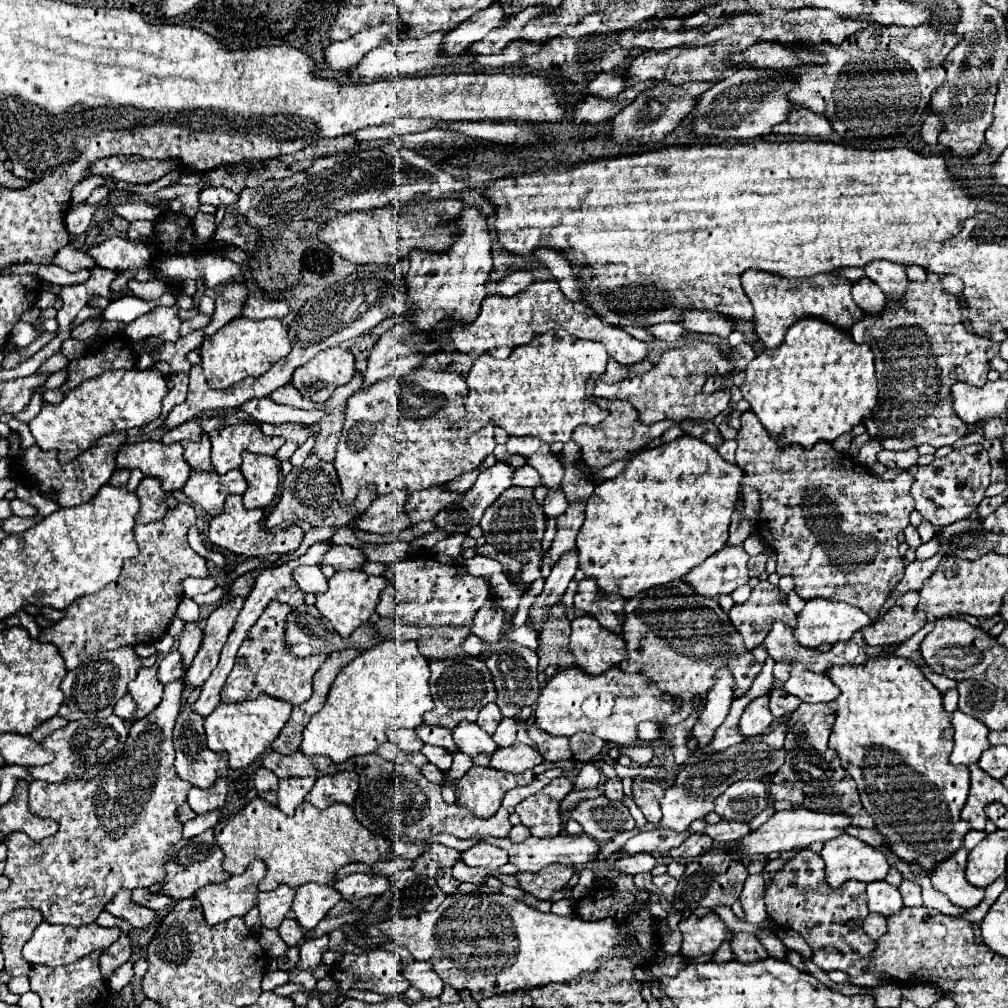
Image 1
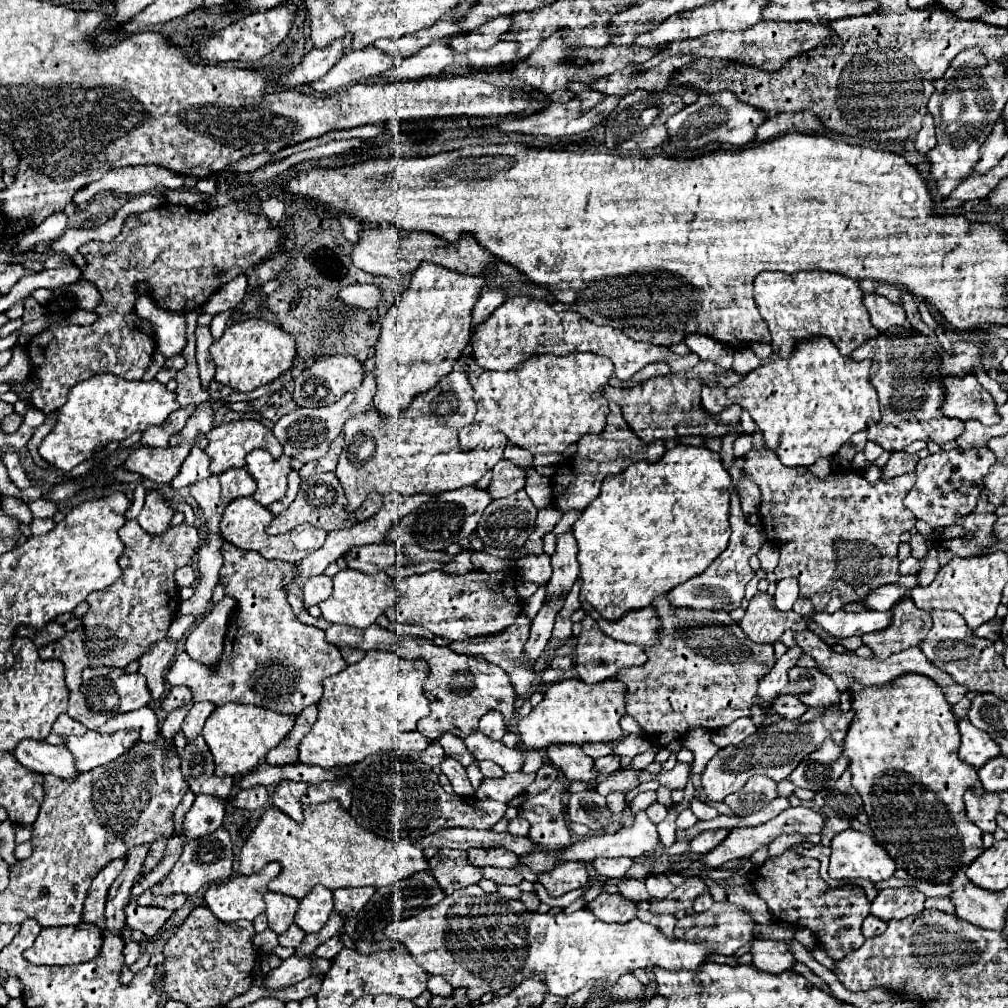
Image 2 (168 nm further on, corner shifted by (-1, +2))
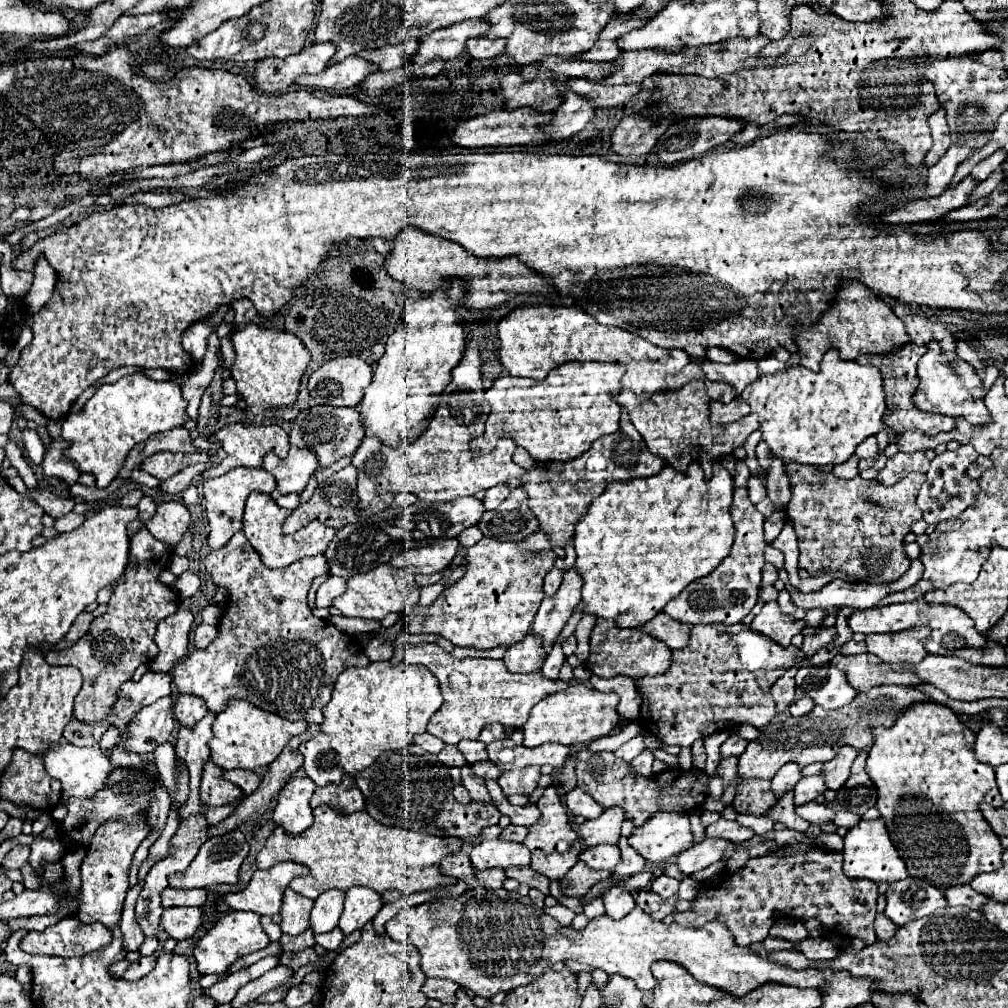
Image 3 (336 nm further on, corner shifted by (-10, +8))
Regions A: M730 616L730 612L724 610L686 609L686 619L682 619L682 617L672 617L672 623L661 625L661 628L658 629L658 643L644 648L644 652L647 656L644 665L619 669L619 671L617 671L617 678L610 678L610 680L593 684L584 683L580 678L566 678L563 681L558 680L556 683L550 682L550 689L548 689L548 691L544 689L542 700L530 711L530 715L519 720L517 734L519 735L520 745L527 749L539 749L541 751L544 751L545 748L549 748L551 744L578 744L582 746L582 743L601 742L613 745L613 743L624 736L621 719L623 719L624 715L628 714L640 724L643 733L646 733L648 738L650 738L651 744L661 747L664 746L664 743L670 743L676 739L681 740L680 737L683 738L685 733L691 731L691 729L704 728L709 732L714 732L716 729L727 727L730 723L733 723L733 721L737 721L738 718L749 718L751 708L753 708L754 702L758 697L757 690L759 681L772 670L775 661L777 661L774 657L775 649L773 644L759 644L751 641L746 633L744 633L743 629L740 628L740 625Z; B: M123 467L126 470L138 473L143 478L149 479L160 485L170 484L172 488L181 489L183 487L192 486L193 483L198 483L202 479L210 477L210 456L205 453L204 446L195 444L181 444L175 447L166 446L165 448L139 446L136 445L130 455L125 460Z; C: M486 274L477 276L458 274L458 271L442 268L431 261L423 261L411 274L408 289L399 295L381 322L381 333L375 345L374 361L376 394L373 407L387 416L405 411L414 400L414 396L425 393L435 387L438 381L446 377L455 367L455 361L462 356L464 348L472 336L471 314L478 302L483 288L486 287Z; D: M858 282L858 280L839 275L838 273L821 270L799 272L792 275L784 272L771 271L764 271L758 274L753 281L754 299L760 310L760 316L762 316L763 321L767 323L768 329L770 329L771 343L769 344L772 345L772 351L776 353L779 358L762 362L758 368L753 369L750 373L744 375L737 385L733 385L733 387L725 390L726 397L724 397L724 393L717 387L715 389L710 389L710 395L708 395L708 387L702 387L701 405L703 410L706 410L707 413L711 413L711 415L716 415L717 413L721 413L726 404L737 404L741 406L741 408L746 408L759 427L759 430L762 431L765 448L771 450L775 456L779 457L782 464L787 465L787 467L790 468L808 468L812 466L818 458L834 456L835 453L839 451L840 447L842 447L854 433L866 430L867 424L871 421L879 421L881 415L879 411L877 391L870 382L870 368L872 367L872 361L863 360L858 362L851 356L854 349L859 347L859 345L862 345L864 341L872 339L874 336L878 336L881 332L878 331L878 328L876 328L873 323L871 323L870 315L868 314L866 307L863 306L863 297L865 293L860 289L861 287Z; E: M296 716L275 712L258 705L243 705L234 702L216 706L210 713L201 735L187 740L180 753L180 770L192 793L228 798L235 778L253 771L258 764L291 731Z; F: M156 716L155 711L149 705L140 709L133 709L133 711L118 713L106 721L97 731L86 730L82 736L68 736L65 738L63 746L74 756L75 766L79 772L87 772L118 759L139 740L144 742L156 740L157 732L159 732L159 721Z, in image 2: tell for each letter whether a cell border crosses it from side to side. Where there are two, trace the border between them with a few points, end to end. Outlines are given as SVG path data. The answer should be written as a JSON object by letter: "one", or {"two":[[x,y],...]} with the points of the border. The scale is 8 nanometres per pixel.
{"A":{"two":[[616,678],[622,682],[626,689],[625,711],[627,713]]},"B":{"two":[[191,446],[179,471],[170,481],[170,484]]},"C":"one","D":{"two":[[850,356],[843,355],[827,336],[812,335],[800,339],[786,357],[779,358]]},"E":{"two":[[201,735],[212,755],[214,770],[219,775],[235,777]]},"F":{"two":[[97,731],[108,733],[131,728],[137,732],[140,739]]}}

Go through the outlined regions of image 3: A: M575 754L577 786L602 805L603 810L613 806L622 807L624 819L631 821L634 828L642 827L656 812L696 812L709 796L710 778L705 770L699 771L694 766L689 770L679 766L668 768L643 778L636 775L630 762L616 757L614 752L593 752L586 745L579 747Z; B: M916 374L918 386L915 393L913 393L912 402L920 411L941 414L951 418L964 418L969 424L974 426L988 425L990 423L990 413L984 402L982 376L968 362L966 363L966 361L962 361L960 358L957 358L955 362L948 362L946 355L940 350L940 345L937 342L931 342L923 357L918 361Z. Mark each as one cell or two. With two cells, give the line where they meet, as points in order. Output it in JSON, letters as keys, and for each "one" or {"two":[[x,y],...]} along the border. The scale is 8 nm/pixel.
{"A":"one","B":"one"}

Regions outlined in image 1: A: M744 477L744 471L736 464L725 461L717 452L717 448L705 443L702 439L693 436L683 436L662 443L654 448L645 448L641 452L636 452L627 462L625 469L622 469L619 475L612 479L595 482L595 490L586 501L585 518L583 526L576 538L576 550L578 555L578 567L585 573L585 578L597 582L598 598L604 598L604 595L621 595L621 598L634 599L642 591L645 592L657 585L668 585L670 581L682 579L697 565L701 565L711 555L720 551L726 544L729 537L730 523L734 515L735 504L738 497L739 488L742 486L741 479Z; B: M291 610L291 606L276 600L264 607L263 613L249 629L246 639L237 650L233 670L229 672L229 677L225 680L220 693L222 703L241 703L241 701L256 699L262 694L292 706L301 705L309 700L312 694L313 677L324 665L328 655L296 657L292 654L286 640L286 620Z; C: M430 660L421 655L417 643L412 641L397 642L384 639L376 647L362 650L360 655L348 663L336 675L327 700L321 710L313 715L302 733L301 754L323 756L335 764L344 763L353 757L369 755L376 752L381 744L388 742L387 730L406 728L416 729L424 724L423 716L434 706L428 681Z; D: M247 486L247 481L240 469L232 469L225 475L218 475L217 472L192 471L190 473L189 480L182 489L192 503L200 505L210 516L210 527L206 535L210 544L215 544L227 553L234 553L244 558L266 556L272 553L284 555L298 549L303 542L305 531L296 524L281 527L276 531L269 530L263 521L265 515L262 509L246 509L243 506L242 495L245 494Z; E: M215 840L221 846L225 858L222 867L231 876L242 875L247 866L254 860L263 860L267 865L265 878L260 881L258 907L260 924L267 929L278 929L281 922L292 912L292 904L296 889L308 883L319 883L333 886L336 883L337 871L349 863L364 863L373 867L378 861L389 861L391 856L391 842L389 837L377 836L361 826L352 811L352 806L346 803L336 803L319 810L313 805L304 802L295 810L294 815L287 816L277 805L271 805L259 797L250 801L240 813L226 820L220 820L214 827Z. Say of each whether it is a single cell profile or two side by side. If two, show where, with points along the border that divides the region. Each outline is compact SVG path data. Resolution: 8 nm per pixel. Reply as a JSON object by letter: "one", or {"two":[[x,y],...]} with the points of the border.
{"A":"one","B":"one","C":"one","D":{"two":[[241,496],[238,493],[231,494],[224,501],[220,513],[211,519]]},"E":{"two":[[295,890],[288,885],[280,885],[276,889],[260,892]]}}

